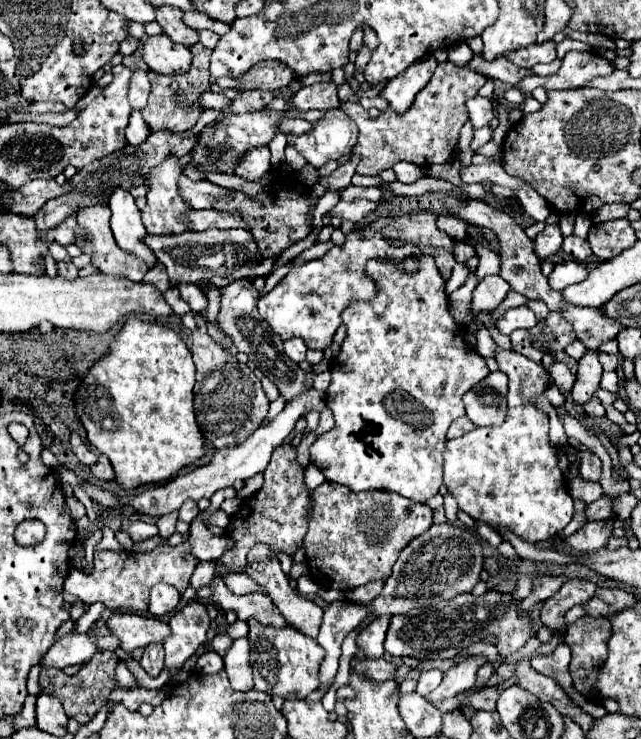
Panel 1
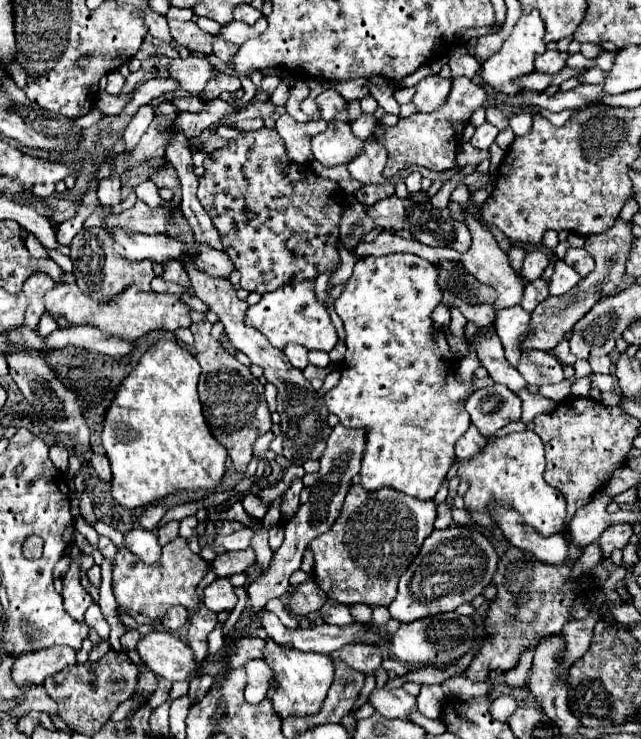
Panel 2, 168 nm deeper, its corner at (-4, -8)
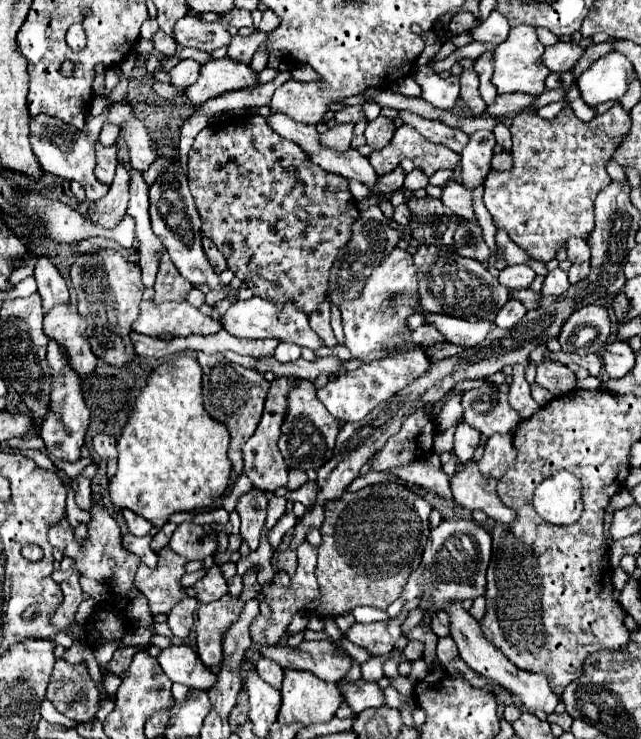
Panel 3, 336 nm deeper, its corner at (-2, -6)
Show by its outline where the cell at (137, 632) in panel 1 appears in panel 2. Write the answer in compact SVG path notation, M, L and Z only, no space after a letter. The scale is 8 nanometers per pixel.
M154 631L138 643L140 659L168 681L188 681L198 669L192 649L168 631Z

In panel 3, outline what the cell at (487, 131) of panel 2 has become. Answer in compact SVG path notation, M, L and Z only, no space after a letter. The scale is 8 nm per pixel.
M476 131L470 135L470 143L460 153L462 161L462 183L470 189L478 187L486 173L490 171L490 159L494 149L494 133L492 131Z

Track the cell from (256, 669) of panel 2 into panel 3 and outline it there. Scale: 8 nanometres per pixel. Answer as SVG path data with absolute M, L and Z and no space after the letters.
M262 659L262 661L258 661L256 671L258 671L258 675L260 675L266 683L270 683L274 689L280 689L284 673L282 673L282 667L280 667L278 663L274 663L274 661L270 661L270 659Z

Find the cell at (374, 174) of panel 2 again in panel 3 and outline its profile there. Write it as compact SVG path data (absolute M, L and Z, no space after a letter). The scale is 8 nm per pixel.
M378 117L378 119L374 119L374 121L370 121L368 123L368 127L366 127L366 131L364 131L364 135L366 135L366 143L374 149L374 151L378 151L378 149L382 149L382 147L386 147L386 143L390 143L390 139L392 139L392 135L394 135L394 123L390 121L390 119L386 119L386 117Z

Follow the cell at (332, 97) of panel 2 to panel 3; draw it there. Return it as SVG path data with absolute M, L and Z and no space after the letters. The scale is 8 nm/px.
M344 107L344 109L336 111L336 113L334 113L334 117L336 117L336 121L338 121L338 123L346 123L346 121L356 123L360 117L364 117L364 113L362 113L362 109L360 109L360 107Z

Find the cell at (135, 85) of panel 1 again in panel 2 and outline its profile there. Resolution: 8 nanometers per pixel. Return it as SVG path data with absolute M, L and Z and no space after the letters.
M142 105L142 107L138 109L138 113L132 117L132 121L130 121L130 125L126 127L126 131L124 131L124 137L122 137L124 143L126 143L124 153L130 153L130 151L138 145L140 137L144 135L144 131L148 129L148 125L150 125L152 119L154 119L152 107L150 107L150 105Z

